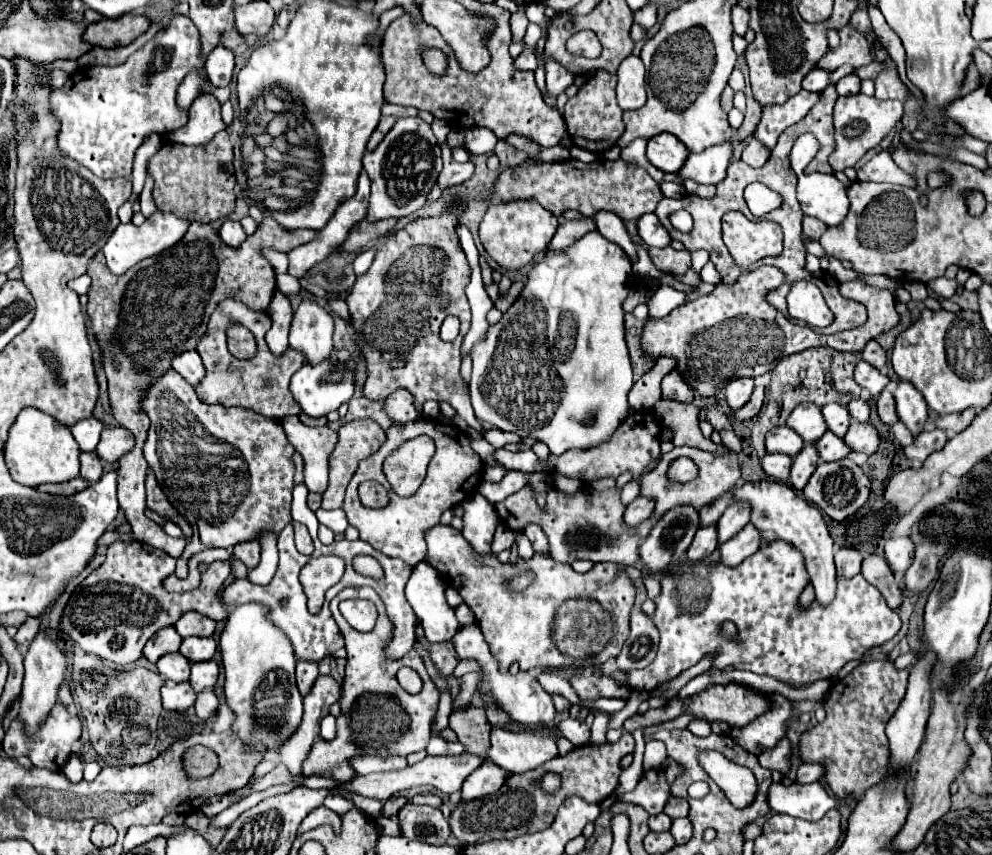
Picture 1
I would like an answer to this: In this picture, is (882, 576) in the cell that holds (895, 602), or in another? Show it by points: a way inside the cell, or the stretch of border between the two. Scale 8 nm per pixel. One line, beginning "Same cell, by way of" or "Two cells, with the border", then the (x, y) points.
Same cell, by way of (884, 589)

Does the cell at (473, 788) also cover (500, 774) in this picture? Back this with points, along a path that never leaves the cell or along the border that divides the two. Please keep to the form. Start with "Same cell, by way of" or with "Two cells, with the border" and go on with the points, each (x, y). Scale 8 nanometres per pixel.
Same cell, by way of (478, 778)

